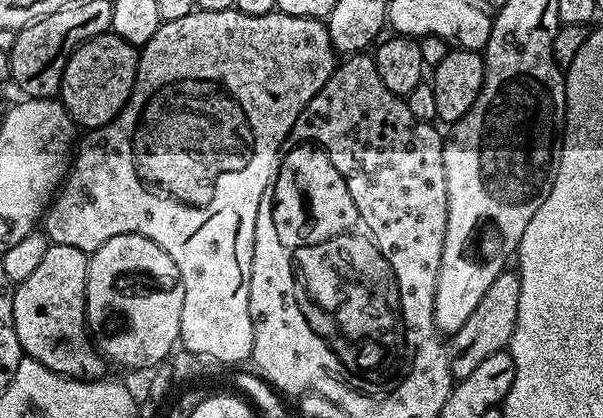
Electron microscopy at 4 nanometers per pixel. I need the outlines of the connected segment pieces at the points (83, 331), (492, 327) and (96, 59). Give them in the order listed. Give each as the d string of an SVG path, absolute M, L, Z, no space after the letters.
M49 243L46 255L42 257L42 263L34 269L34 274L15 285L12 293L14 330L18 334L23 355L29 360L37 360L56 375L68 376L72 380L99 380L105 375L105 357L100 355L88 331L84 314L89 259L89 253L78 250L78 246Z
M506 270L502 274L498 274L498 278L494 278L494 286L490 286L490 290L486 290L486 294L482 294L482 302L478 302L474 314L470 314L470 318L466 318L466 326L462 326L462 330L458 330L451 337L452 374L457 381L474 374L474 370L478 370L478 366L482 366L482 362L486 362L486 358L490 358L490 354L507 349L509 342L512 341L514 326L518 318L519 289L520 278L515 271Z
M111 34L87 40L73 52L64 71L64 80L60 83L58 96L77 125L85 124L85 129L88 130L101 128L103 124L109 124L124 109L124 103L128 101L128 96L132 92L132 84L136 81L137 59L138 52L133 45Z

